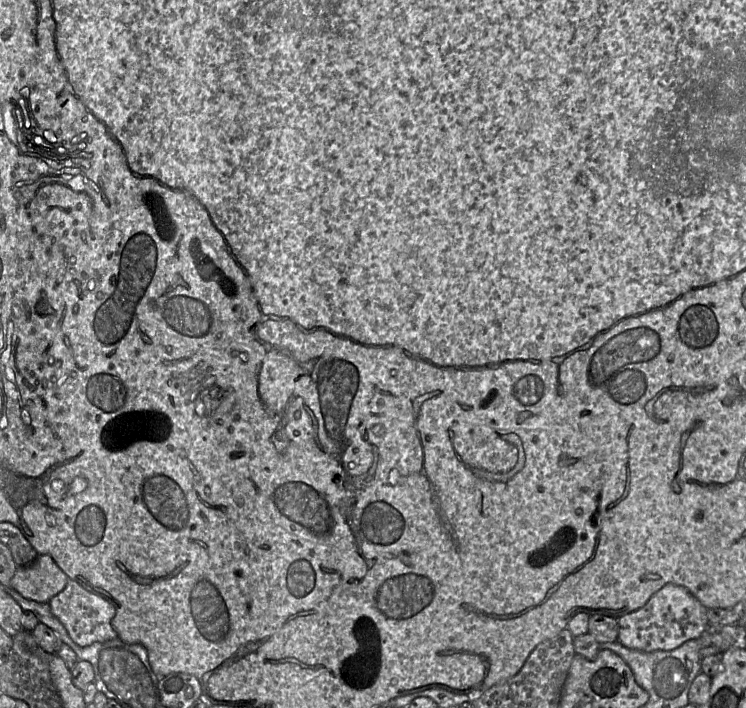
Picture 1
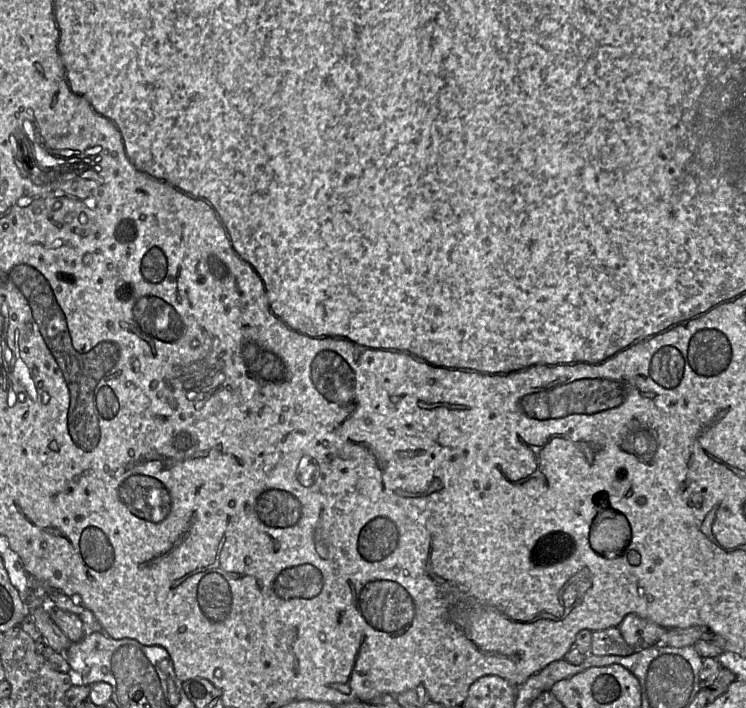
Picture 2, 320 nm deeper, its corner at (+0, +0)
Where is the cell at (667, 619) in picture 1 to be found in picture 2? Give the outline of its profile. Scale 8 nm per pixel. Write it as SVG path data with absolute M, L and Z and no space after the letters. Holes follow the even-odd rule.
M632 613L628 614L618 627L625 641L633 647L659 645L661 637L667 630L655 622Z

